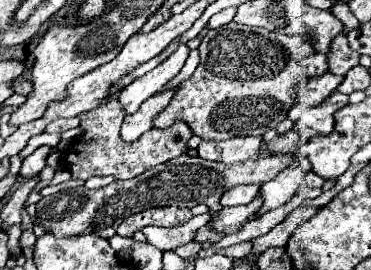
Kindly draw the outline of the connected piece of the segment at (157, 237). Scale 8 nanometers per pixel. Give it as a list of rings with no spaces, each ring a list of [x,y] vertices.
[[[204,213],[204,215],[192,217],[188,223],[180,225],[180,227],[144,227],[142,233],[146,235],[146,241],[150,245],[154,245],[156,249],[174,251],[176,247],[190,243],[194,233],[208,221],[210,221],[210,213]]]

